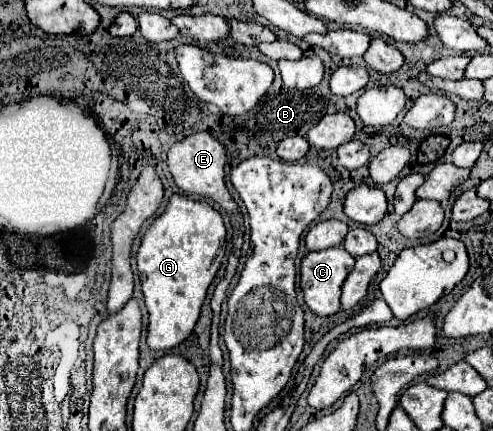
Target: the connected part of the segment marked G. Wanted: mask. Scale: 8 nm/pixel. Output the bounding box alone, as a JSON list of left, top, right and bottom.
[136,194,226,352]

